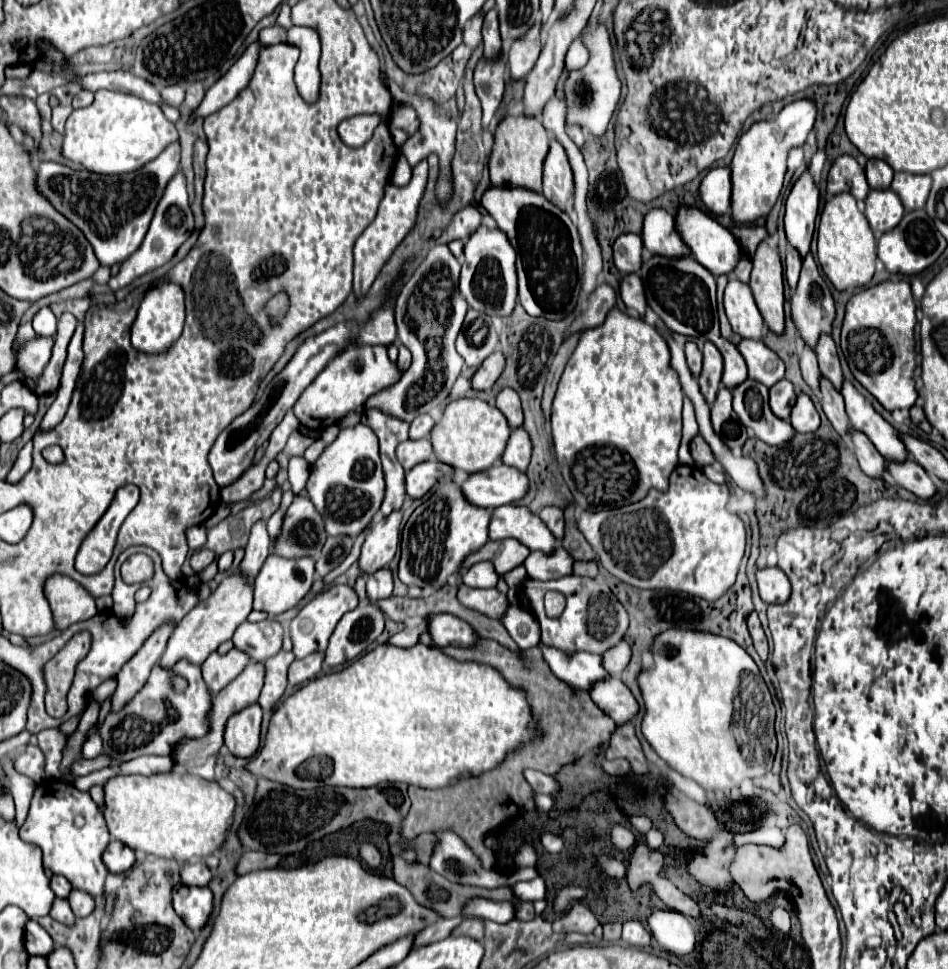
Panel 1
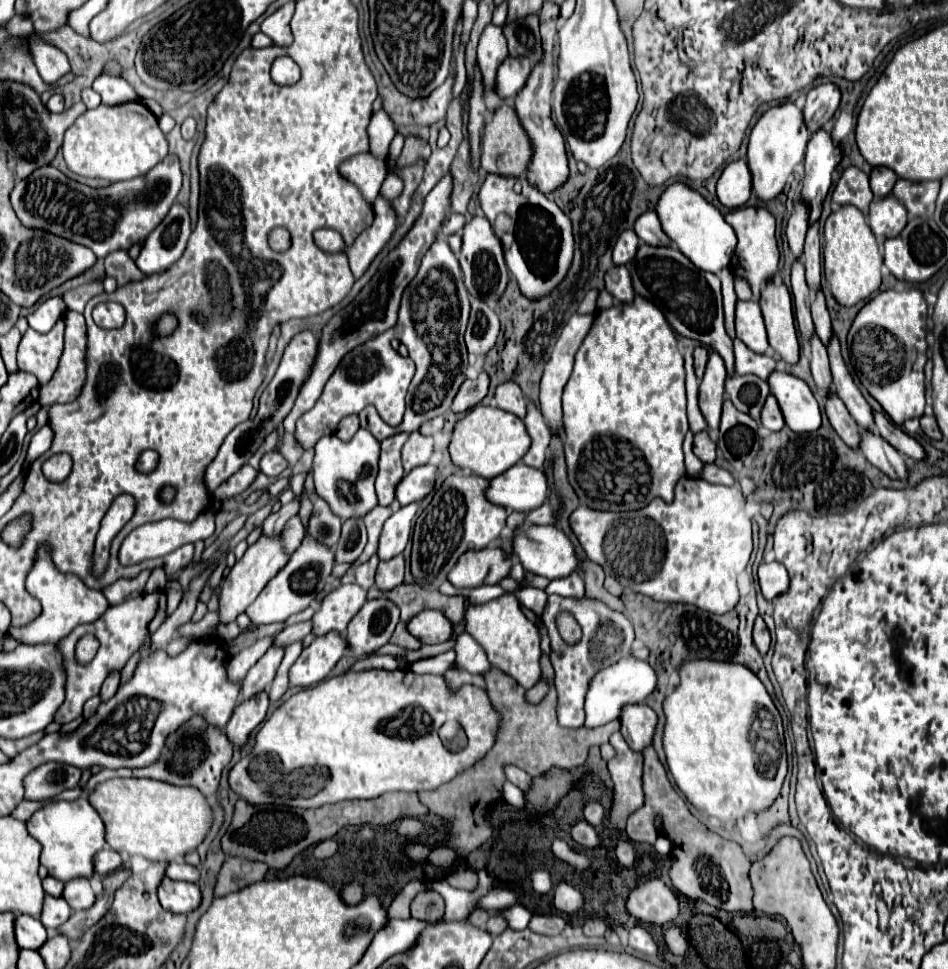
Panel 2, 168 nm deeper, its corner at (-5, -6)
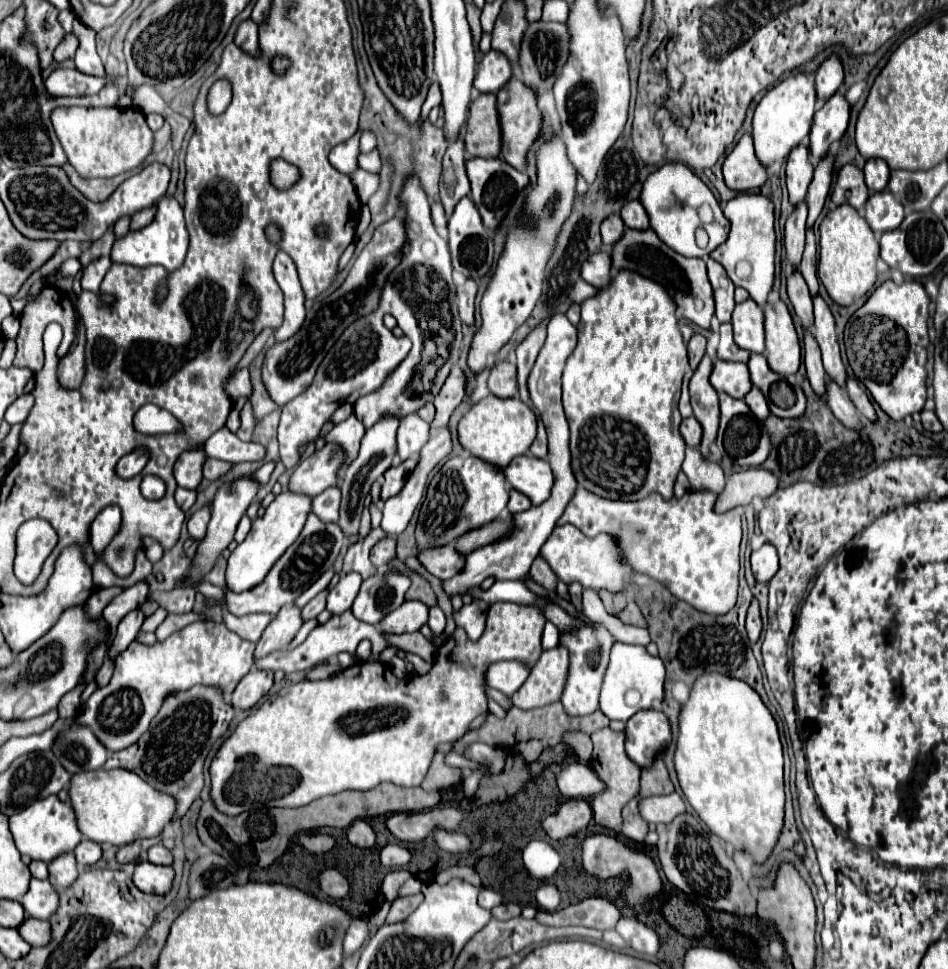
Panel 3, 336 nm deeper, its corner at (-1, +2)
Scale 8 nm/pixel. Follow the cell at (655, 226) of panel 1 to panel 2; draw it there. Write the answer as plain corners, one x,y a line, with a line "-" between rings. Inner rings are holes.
645,212
643,216
639,216
635,220
633,230
645,244
669,244
669,240
667,240
655,212

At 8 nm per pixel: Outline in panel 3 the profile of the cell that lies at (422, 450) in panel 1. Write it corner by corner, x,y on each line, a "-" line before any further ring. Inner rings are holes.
417,414
405,416
397,432
397,454
401,456
401,460
417,456
423,444
427,444
429,436
431,436
431,426
425,420
421,420

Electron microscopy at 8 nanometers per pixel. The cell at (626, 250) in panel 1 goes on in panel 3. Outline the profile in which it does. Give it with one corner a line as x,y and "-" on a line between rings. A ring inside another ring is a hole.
609,216
603,224
601,224
601,236
603,236
603,244
605,246
613,246
615,240
619,240
619,236
623,236
625,232
625,224
621,220
621,216

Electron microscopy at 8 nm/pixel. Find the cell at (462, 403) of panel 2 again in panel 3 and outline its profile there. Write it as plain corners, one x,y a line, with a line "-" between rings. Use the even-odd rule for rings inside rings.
453,366
447,382
443,384
439,396
435,398
435,408
437,408
437,416
431,424
431,428
443,428
449,422
451,412
461,404
463,396
465,396
465,382
467,376
459,366

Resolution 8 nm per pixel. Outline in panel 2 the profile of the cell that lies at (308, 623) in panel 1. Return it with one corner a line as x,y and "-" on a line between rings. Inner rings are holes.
341,584
325,596
321,608
313,616
313,636
325,636
331,630
345,634
349,620
361,610
367,590
357,584

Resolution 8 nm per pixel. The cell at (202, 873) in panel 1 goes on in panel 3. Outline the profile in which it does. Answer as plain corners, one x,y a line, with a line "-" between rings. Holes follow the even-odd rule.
157,844
157,846
151,846
147,850
147,860
151,864
161,864
161,866
171,866
173,864
173,854
163,846
163,844

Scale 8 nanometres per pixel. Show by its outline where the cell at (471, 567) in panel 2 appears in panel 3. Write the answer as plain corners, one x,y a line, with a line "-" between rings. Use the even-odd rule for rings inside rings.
441,546
419,552
419,560
433,576
437,576
439,580
449,580
463,570
465,554
457,552
453,546

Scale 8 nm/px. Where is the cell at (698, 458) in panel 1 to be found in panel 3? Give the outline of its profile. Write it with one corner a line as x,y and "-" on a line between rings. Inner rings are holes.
691,416
691,418
685,418
683,424
681,424
681,436
683,440
687,442
687,446
693,446
693,448
699,448
701,444
701,424

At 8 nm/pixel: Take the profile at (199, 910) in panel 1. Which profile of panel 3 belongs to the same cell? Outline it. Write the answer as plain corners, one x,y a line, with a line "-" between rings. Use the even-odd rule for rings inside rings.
145,860
135,866
133,882
143,892
167,894
175,882
175,870
171,866
155,866

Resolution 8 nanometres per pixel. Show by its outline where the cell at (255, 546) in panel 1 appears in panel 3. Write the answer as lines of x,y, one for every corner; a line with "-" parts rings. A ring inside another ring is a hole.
325,444
321,450
311,454
309,458
301,460
291,474
289,492
305,494
305,496
319,496
325,488
337,484
337,470
343,460
343,454
333,444

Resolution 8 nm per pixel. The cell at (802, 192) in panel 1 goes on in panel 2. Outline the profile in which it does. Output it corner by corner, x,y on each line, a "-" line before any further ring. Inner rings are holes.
819,128
811,134
805,154
805,182
803,196
807,196
807,204
811,204
811,222
819,220
823,200
831,188
831,174
835,166
841,162
841,148
833,142
833,136

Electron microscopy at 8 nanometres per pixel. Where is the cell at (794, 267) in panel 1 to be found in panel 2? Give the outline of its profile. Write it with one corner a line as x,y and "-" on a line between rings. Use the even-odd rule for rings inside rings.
797,194
795,212
791,214
791,218
787,222
787,240
789,240
789,248
791,248
793,256
801,256
803,254
803,240
805,240
807,226
809,226
809,206

